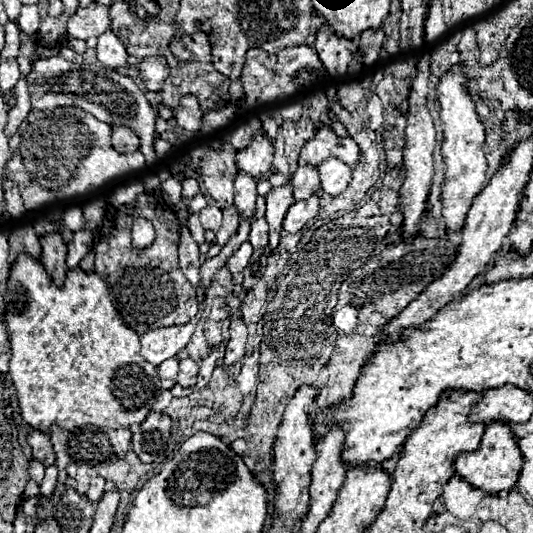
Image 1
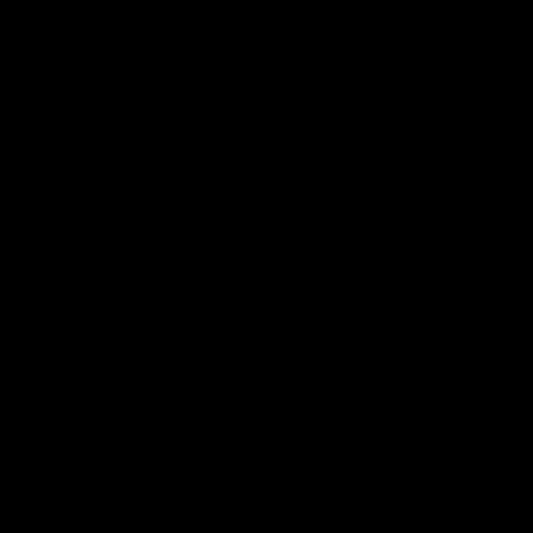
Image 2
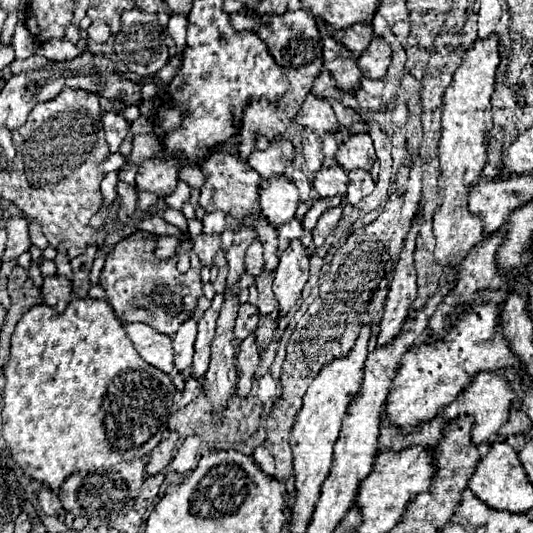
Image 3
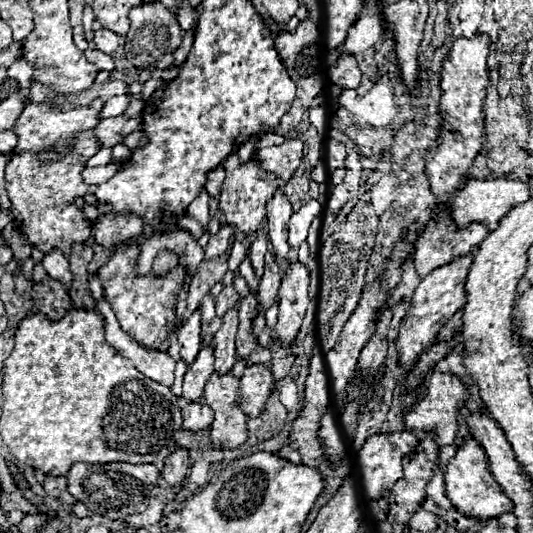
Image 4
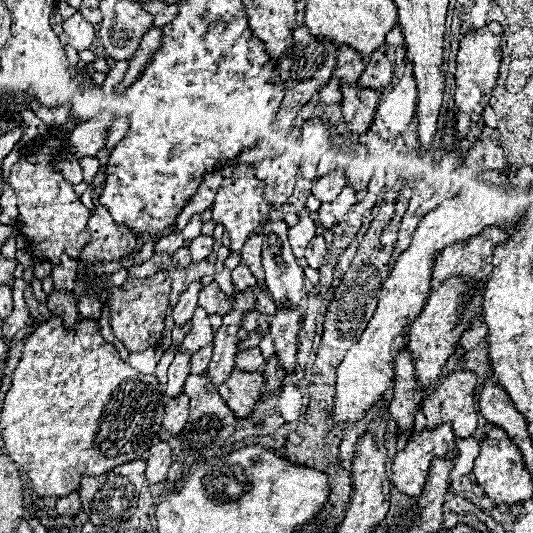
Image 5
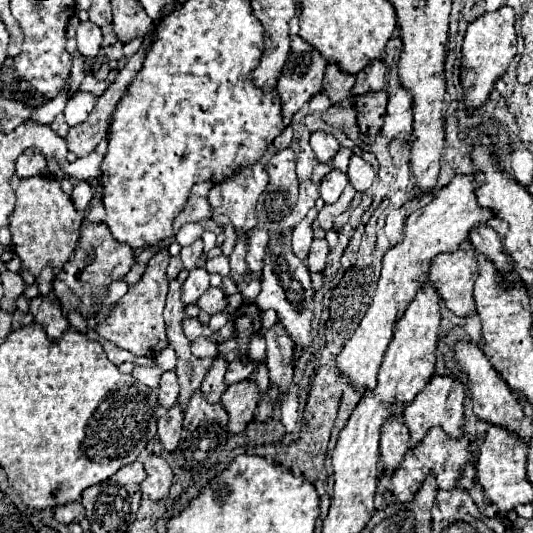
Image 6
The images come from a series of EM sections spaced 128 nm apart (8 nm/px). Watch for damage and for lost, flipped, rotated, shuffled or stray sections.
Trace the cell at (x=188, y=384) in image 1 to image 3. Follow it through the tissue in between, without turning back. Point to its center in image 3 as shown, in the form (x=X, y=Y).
(x=193, y=386)

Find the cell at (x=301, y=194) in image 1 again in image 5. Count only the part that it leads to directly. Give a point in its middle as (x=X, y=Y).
(x=325, y=190)

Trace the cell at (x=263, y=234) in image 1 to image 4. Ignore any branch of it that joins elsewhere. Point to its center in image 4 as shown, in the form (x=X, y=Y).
(x=299, y=224)

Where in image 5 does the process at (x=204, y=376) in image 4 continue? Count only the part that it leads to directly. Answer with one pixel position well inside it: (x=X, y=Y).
(x=177, y=373)

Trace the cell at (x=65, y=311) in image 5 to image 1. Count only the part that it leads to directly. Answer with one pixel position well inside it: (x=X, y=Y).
(x=55, y=252)

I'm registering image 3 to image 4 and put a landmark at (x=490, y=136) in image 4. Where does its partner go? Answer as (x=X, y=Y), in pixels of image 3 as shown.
(x=496, y=128)

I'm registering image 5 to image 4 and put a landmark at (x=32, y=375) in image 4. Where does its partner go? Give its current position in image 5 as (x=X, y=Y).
(x=43, y=380)

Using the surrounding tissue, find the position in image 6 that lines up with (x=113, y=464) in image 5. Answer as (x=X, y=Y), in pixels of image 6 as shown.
(x=109, y=467)

